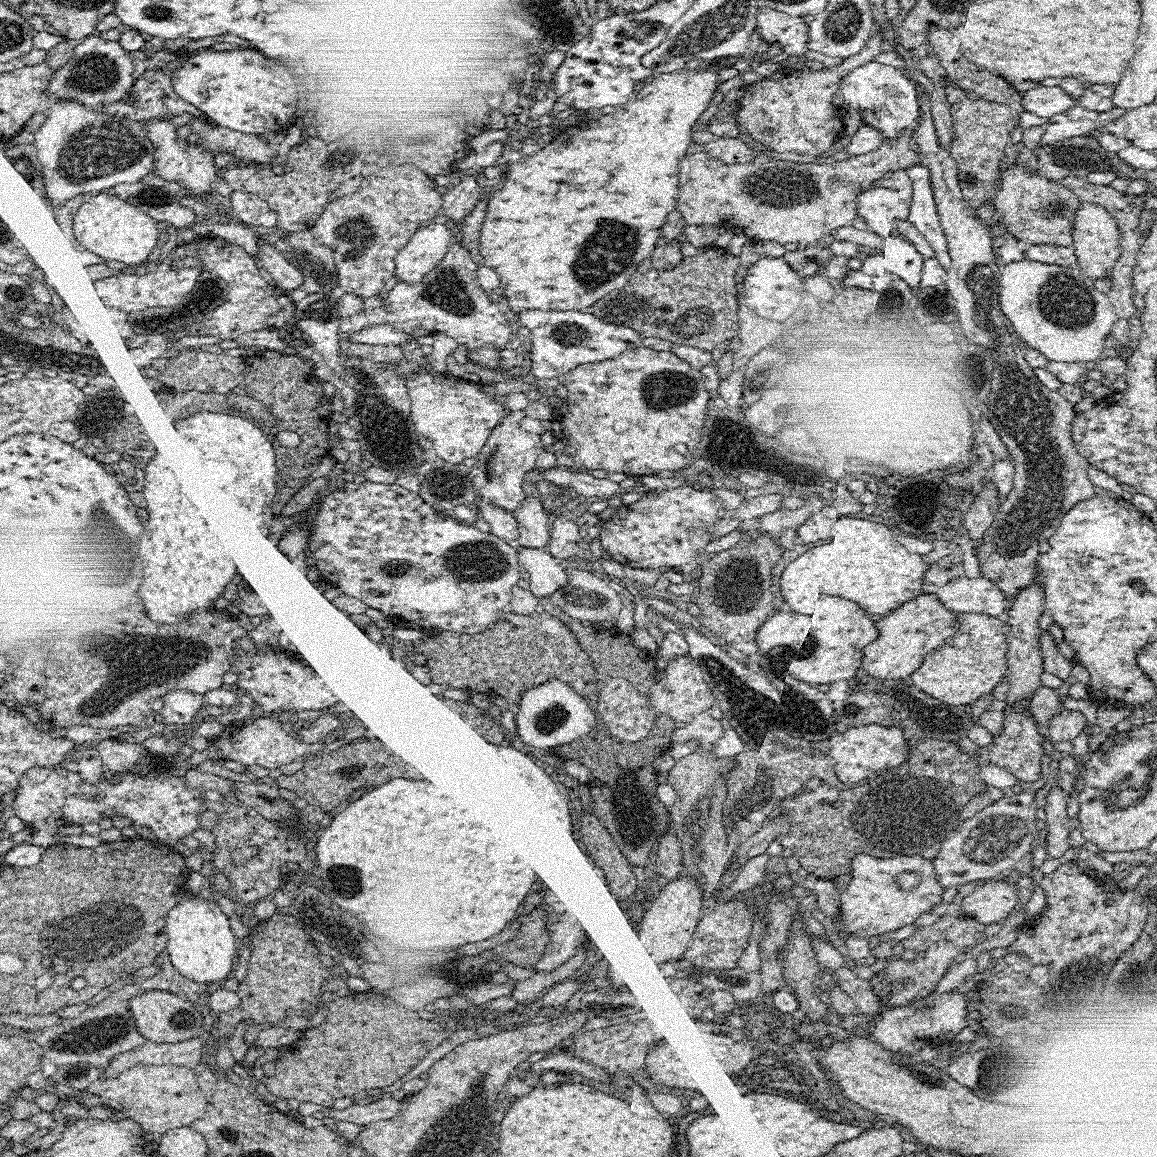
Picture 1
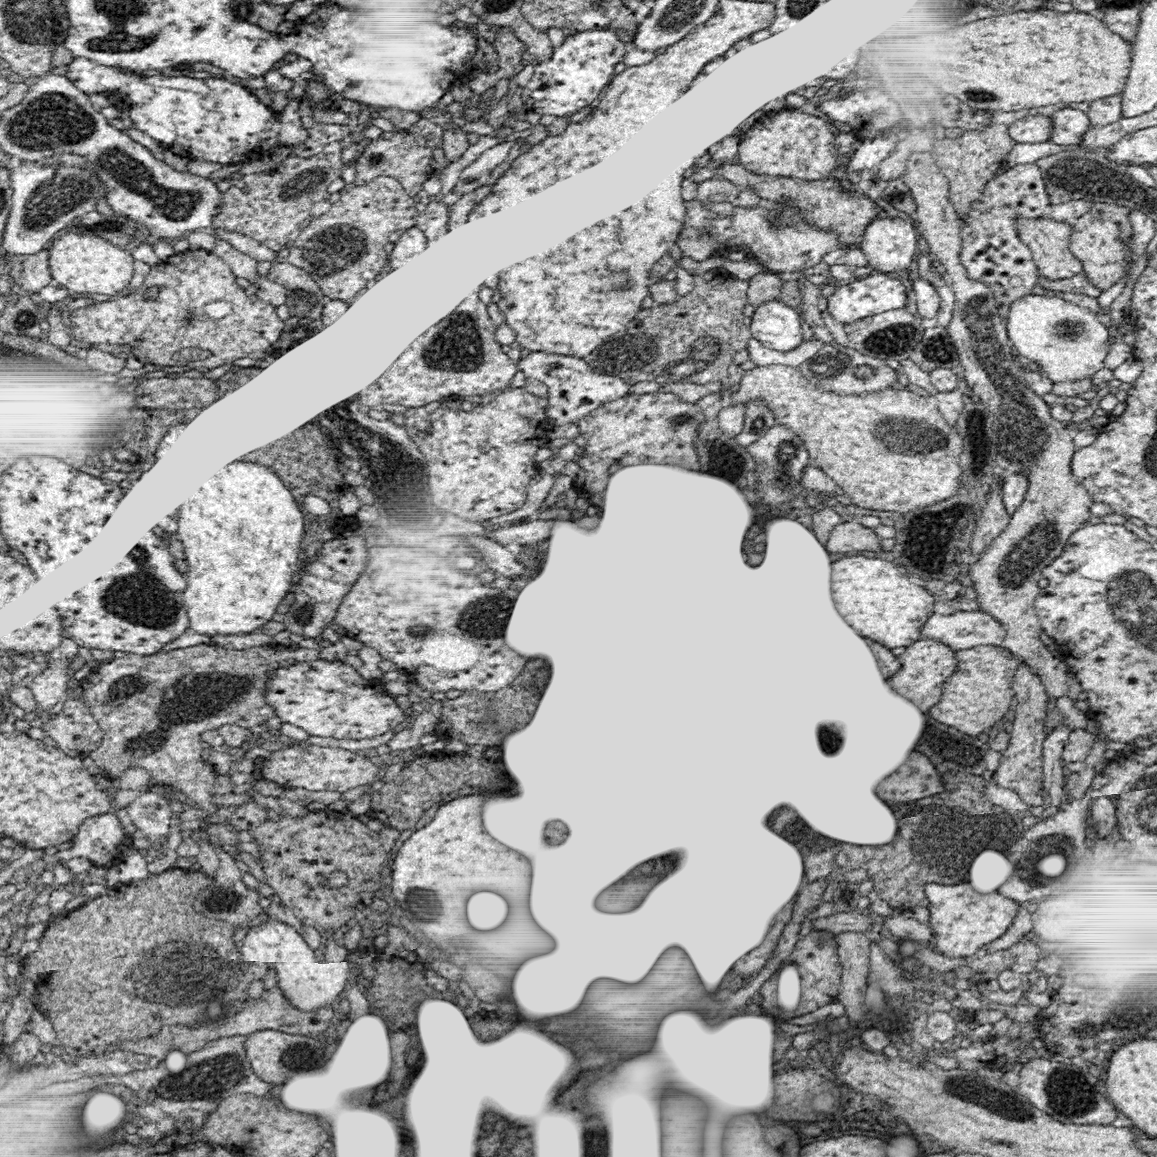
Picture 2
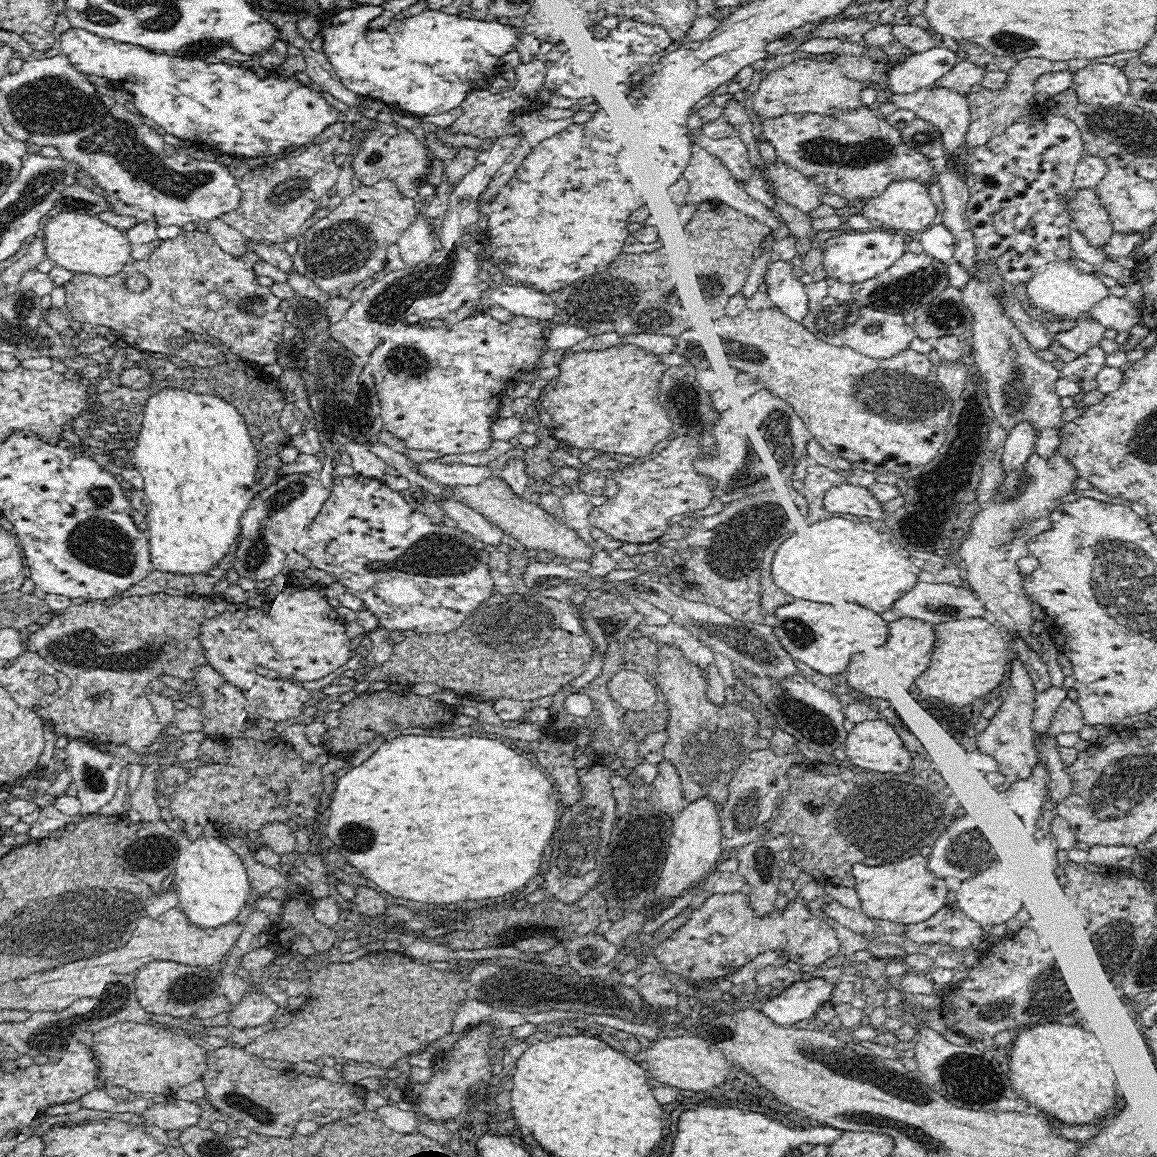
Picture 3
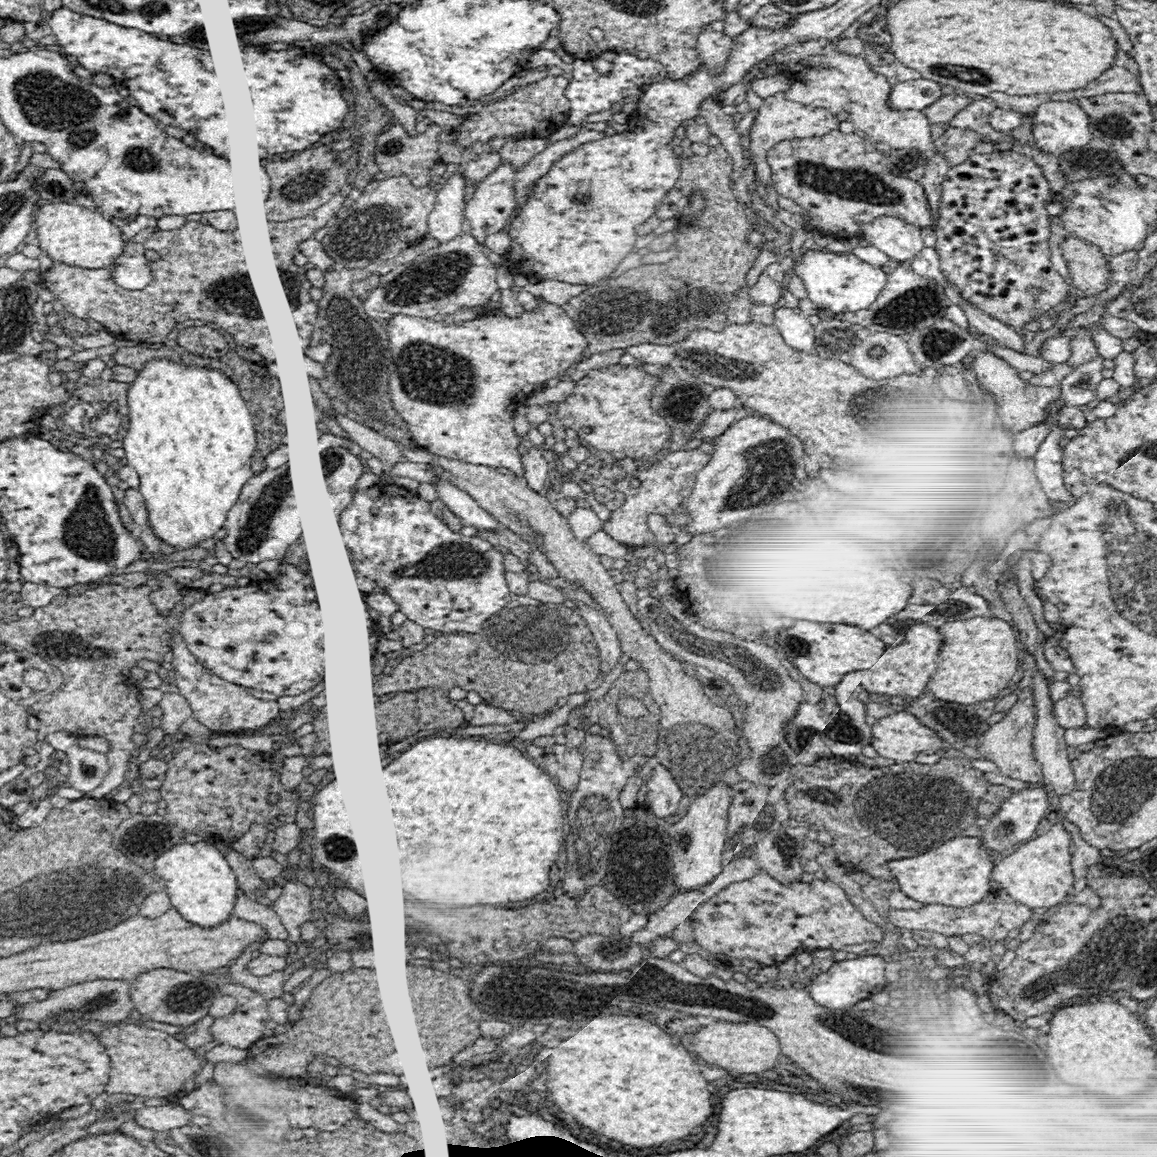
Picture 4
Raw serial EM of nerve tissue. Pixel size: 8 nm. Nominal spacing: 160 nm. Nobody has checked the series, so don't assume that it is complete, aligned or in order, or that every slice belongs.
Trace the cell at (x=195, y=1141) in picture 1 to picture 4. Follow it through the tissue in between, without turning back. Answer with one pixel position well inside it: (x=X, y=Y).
(x=165, y=1119)

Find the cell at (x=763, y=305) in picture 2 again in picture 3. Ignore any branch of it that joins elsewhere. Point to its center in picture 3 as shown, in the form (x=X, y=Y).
(x=786, y=292)

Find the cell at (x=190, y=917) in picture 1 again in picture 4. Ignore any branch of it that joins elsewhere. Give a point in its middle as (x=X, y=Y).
(x=202, y=888)

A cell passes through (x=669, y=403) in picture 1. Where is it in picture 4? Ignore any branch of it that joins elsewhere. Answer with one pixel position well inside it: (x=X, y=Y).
(x=611, y=410)

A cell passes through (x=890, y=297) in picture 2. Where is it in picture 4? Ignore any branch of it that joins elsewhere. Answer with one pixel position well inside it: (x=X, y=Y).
(x=840, y=283)

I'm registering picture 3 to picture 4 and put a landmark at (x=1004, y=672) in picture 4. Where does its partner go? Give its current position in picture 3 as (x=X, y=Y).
(x=999, y=666)

